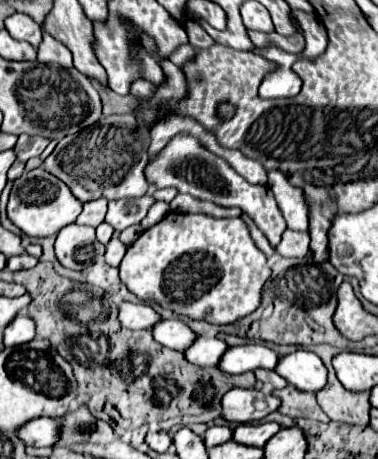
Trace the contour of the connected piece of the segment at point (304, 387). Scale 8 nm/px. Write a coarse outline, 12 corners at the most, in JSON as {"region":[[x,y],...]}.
{"region":[[313,351],[281,357],[275,371],[299,391],[317,393],[327,369]]}

